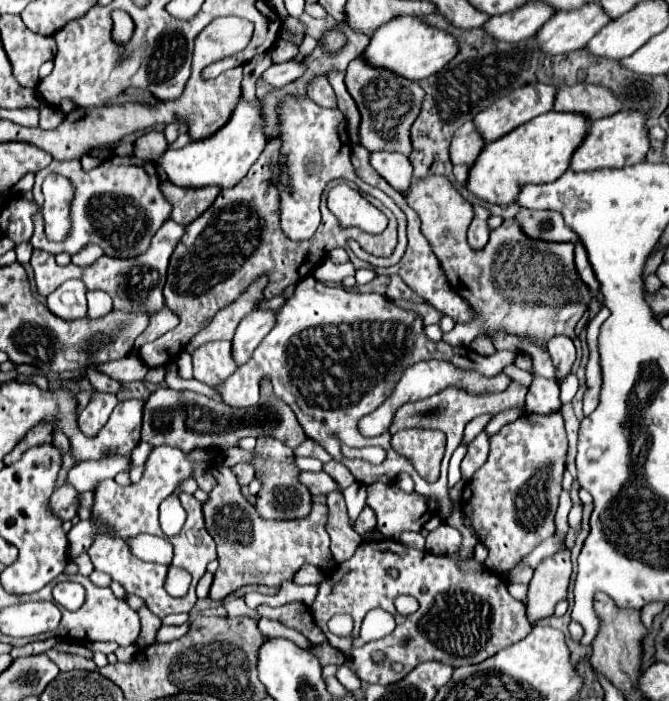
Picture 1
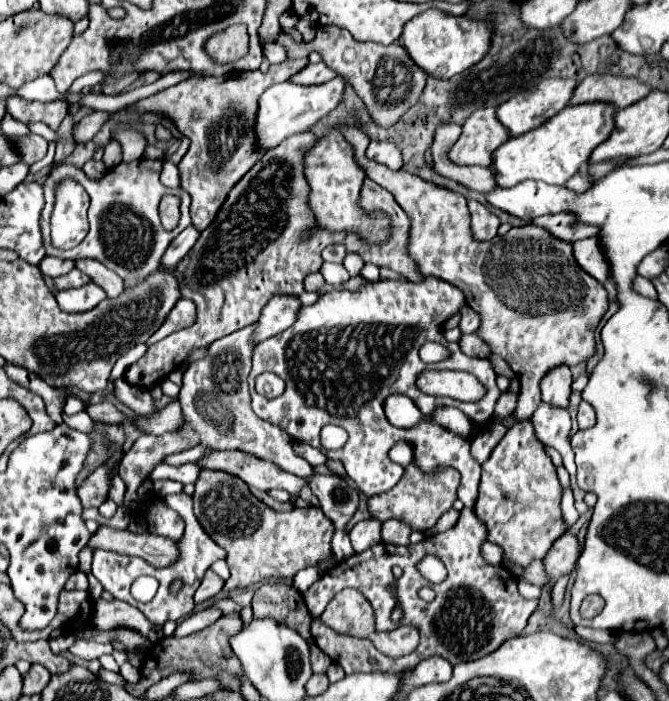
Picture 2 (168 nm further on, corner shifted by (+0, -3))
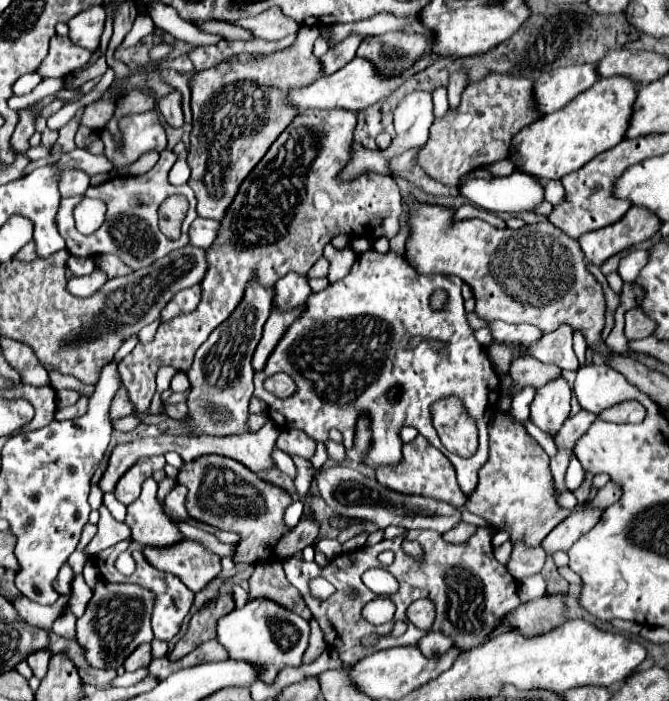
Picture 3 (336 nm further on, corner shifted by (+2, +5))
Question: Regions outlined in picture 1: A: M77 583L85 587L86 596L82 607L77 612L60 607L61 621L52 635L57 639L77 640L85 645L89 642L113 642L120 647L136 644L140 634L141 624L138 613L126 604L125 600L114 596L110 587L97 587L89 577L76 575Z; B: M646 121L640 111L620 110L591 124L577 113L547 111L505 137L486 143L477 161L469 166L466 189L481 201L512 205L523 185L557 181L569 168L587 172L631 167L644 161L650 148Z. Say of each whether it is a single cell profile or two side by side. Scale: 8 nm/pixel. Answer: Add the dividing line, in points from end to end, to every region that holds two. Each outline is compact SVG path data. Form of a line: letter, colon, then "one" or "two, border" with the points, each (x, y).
A: one
B: two, border (589, 124), (588, 130), (573, 150), (569, 159), (569, 167)

